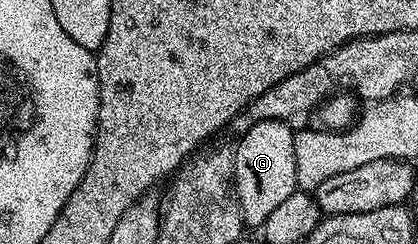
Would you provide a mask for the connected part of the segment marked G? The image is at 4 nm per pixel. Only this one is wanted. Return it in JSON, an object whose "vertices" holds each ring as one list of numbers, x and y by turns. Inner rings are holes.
{"vertices":[[257,121,237,138,234,151,234,191,247,226,260,227,272,215,272,210,284,203,298,189,296,179,295,130,283,121]]}

